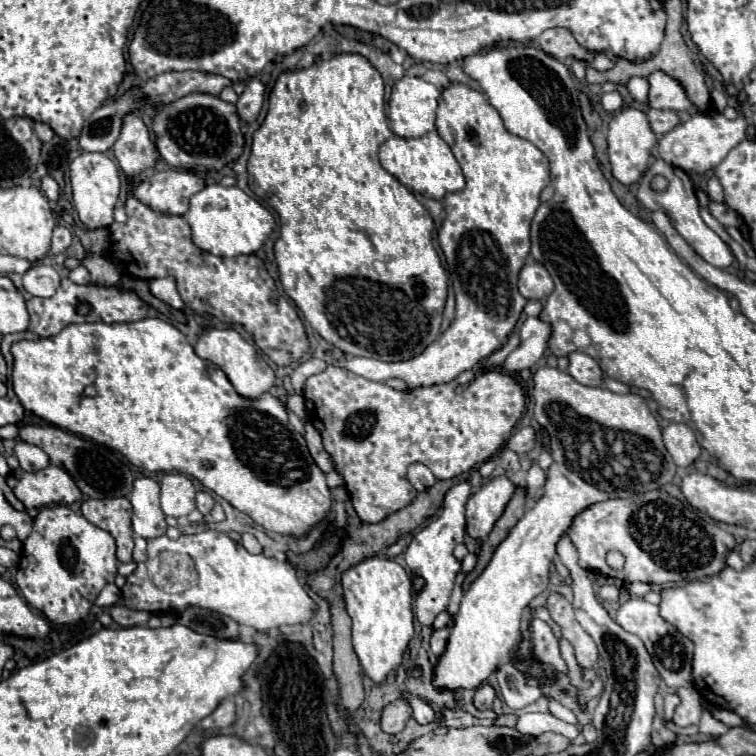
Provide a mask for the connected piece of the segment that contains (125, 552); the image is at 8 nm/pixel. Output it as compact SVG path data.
M103 498L103 500L83 500L83 516L113 534L117 542L117 558L121 562L131 562L133 552L133 528L131 528L131 502L127 498Z

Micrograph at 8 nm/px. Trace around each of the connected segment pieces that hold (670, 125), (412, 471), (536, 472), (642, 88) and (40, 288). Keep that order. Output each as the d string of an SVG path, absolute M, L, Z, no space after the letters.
M649 108L647 112L647 118L649 118L649 124L651 124L651 130L659 136L671 132L679 122L679 114L677 112L671 112L671 110L657 110L657 108Z
M411 464L409 470L407 470L407 480L411 482L411 486L417 492L423 492L423 490L431 488L437 482L433 472L427 466L423 466L423 464Z
M533 462L531 470L527 472L527 478L525 478L525 492L527 492L527 498L535 500L537 492L541 490L543 484L545 484L545 472L537 466L537 462Z
M633 76L629 82L627 82L627 90L629 90L629 94L631 94L631 98L635 100L635 102L643 102L643 104L647 104L649 100L649 82L647 82L647 78L643 78L643 76Z
M39 262L23 274L23 288L31 296L49 298L59 288L59 280L59 272L53 266Z

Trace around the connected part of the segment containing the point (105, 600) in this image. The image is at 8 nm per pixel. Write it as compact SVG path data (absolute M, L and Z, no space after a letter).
M107 584L107 586L101 590L101 594L97 596L95 604L97 604L97 606L103 606L103 608L111 608L113 604L119 602L119 594L121 594L121 590L119 590L115 584Z

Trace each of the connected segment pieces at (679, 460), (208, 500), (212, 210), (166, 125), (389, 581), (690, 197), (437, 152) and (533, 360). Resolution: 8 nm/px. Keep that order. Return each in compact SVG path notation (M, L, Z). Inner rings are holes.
M671 422L667 428L663 428L663 440L675 464L681 468L691 466L701 454L701 446L695 440L695 432L683 422Z
M197 492L195 502L197 502L197 510L199 510L201 514L211 512L211 508L213 508L213 498L211 498L207 492Z
M209 184L201 192L193 194L185 220L191 226L193 244L219 258L257 252L275 228L273 216L265 206L247 196L241 188L225 188L221 184Z
M201 92L183 96L157 110L153 116L153 132L161 160L179 170L221 170L227 162L237 160L245 146L235 104Z
M369 556L357 566L351 566L341 576L345 610L353 622L353 648L373 682L381 682L395 666L399 666L403 652L413 636L413 606L411 606L411 578L403 566L391 558Z
M657 158L657 160L653 162L653 166L651 166L651 168L643 174L643 178L639 180L639 184L637 184L637 198L639 198L639 202L641 202L645 208L649 208L649 210L663 210L663 212L669 216L669 220L673 220L673 226L677 228L677 232L681 232L681 236L685 236L685 240L689 240L689 246L693 246L693 250L695 250L705 262L709 262L709 264L715 266L715 268L729 268L729 266L733 264L735 256L733 256L731 248L701 220L697 196L695 196L695 190L693 190L693 182L691 182L691 178L689 178L687 172L683 172L681 168L673 168L673 166L669 166L665 160ZM657 174L661 174L661 176L665 176L665 178L669 180L667 190L661 192L661 194L651 192L651 188L649 188L651 178L657 176Z
M395 132L393 135L396 136L391 136L387 142L379 146L379 160L381 166L389 174L393 174L405 188L435 200L443 200L445 194L465 188L461 166L457 164L451 148L441 140L437 132L429 132L421 138L401 138Z
M527 318L519 328L519 336L519 348L513 350L503 364L503 370L511 374L521 372L525 368L533 368L543 358L547 342L551 338L551 324L541 318Z

